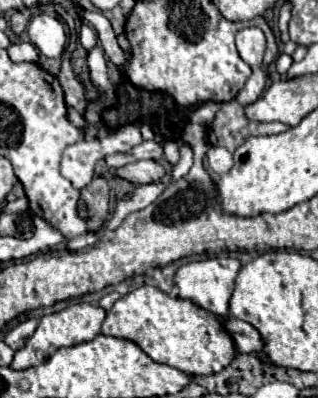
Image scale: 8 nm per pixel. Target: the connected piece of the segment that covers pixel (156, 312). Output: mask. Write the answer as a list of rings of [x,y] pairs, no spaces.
[[[150,285],[134,289],[114,303],[102,323],[102,335],[130,339],[138,343],[152,361],[166,363],[188,375],[218,373],[236,357],[232,335],[224,329],[222,317],[198,309],[198,305],[182,297],[170,297]]]

